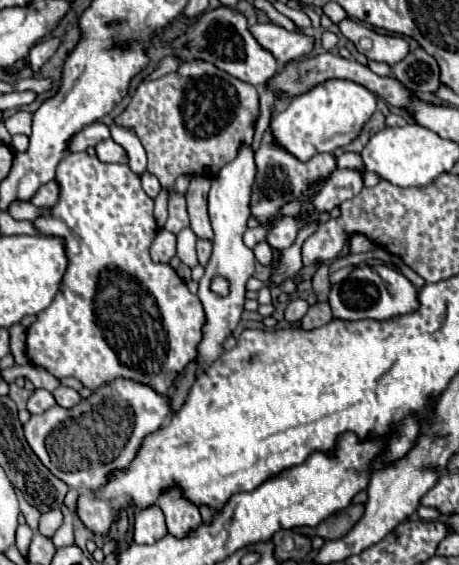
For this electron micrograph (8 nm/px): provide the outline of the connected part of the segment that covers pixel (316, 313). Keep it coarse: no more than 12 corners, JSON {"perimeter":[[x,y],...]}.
{"perimeter":[[316,303],[300,321],[302,329],[318,329],[332,321],[330,305]]}

